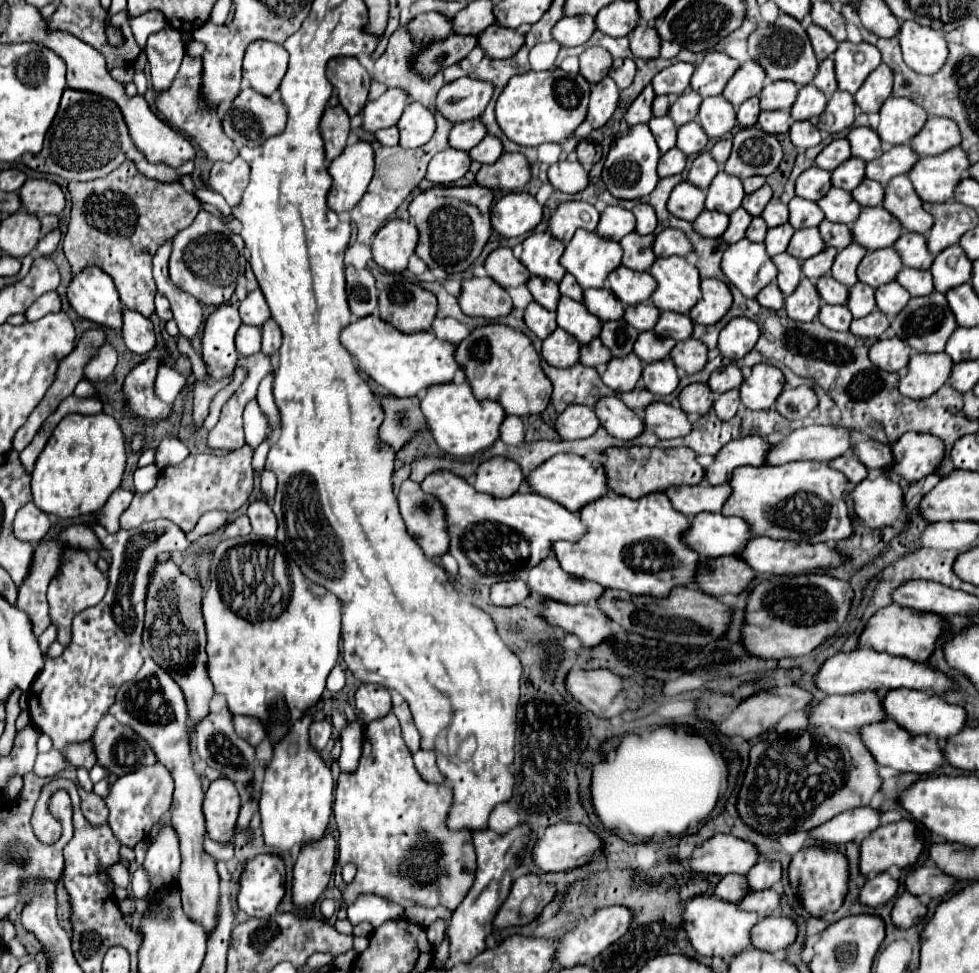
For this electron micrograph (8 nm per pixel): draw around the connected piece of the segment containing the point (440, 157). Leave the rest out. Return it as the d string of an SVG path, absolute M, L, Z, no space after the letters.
M445 149L437 153L427 167L427 181L435 185L451 185L459 181L469 169L469 155L457 149Z

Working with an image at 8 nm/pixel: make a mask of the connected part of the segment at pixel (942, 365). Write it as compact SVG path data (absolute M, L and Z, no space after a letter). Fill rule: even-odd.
M911 355L907 375L899 379L899 391L911 399L925 399L933 395L951 375L953 361L943 355Z

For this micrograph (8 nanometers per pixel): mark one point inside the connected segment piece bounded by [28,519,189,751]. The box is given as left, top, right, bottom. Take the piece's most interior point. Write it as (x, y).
(77, 688)

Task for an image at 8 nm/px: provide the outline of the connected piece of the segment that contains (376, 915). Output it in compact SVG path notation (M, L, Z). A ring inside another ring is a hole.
M359 895L359 899L347 907L347 919L351 925L369 921L373 927L379 927L379 923L399 917L403 917L403 907L377 895Z

